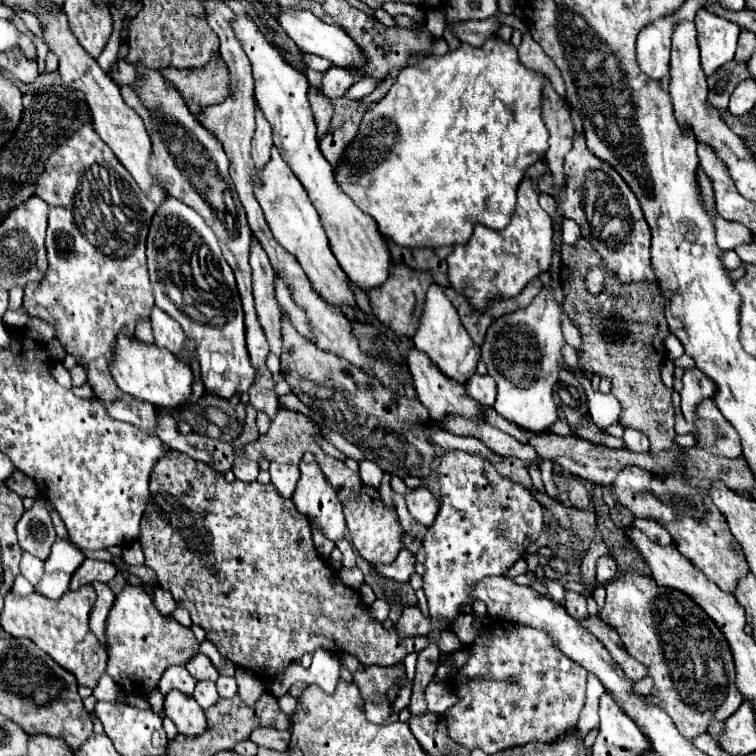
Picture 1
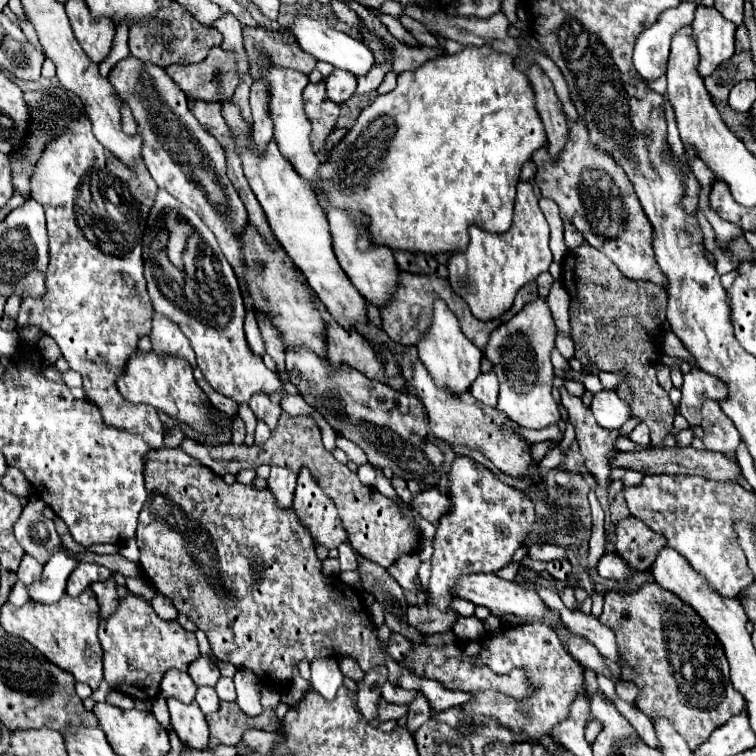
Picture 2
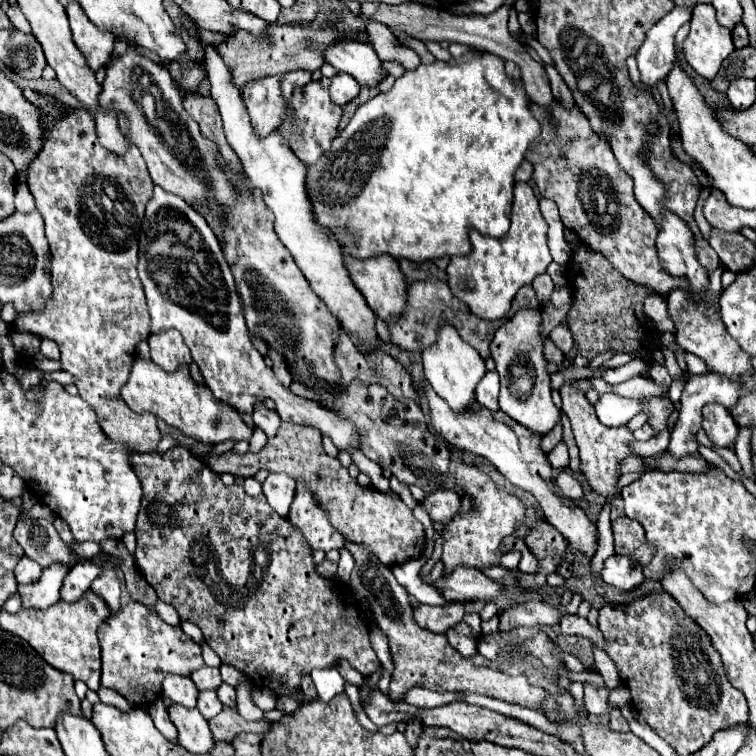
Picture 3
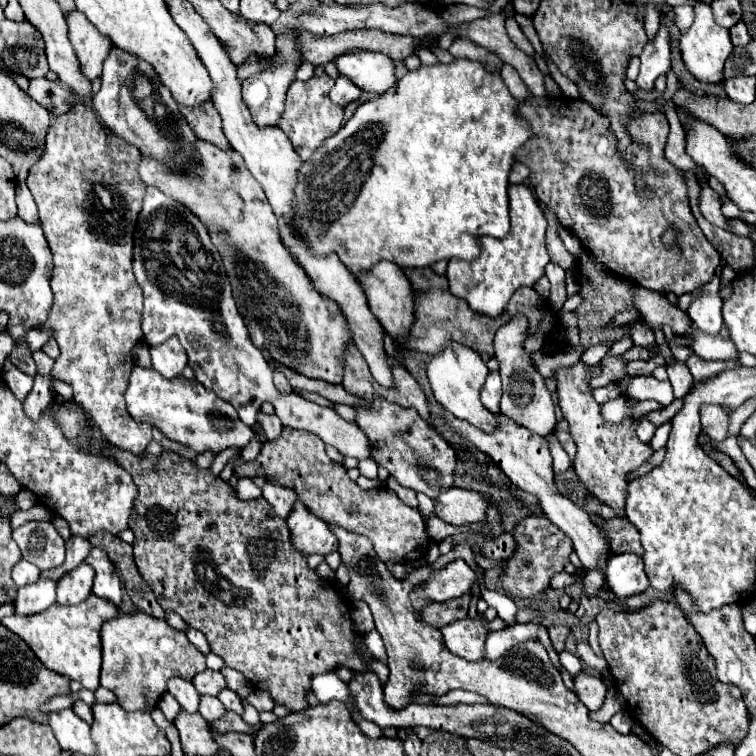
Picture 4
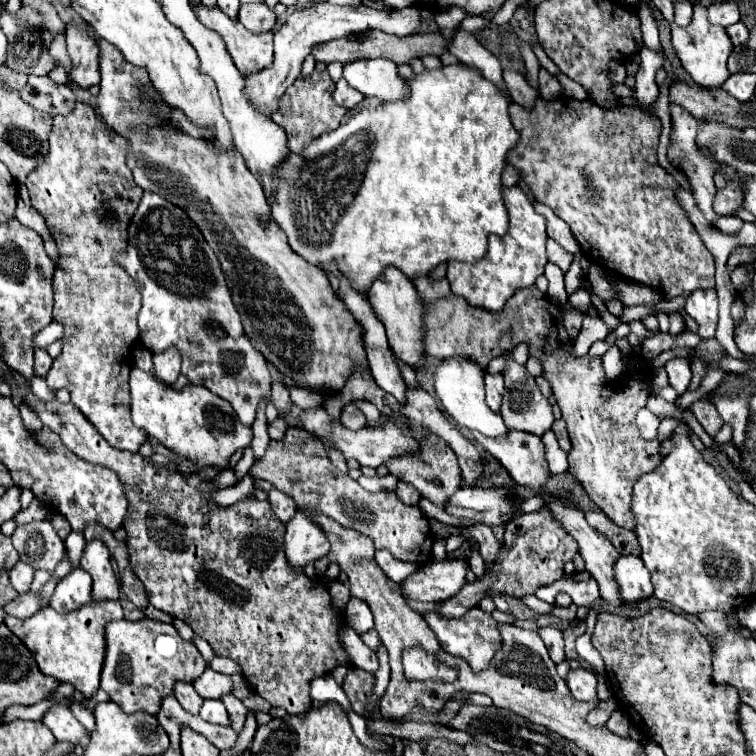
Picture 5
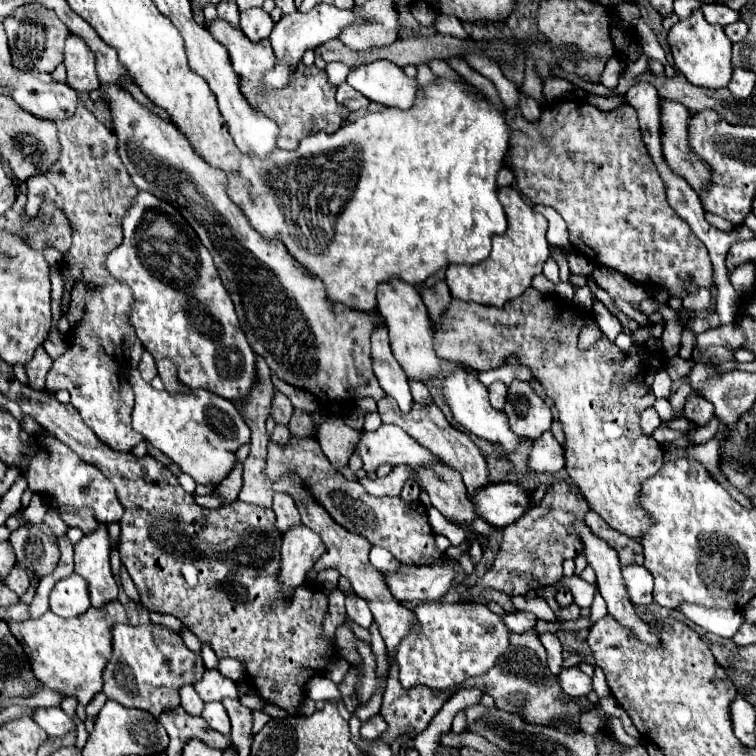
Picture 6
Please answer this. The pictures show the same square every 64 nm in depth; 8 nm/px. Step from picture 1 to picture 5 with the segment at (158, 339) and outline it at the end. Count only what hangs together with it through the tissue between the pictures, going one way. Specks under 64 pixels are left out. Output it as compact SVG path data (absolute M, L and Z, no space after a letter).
M172 348L168 352L154 354L154 368L156 368L156 376L164 384L172 386L180 376L180 354L172 352Z

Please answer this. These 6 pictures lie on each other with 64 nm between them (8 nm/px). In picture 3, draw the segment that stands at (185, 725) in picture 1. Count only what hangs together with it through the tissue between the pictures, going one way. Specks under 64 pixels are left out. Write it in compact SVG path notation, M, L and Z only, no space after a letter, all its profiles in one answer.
M174 704L170 708L170 720L178 728L178 744L196 754L206 754L214 748L214 738L208 728L208 722L204 716L200 716L198 708L182 708Z

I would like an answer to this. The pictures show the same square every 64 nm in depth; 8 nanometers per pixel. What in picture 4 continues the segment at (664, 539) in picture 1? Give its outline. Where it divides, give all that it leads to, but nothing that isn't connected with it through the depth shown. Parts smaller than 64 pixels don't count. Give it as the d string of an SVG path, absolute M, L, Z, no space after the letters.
M598 514L590 516L592 524L596 524L598 528L602 528L606 532L606 536L610 538L610 546L614 554L622 554L622 552L632 552L642 556L644 550L640 548L640 534L636 532L636 528L632 528L632 524L628 524L626 518L602 518Z

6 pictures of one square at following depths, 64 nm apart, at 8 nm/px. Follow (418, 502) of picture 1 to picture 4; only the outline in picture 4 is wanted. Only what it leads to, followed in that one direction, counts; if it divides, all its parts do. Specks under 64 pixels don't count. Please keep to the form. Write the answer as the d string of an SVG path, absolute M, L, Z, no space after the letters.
M450 488L434 500L434 514L448 524L484 522L490 508L488 496L466 488Z

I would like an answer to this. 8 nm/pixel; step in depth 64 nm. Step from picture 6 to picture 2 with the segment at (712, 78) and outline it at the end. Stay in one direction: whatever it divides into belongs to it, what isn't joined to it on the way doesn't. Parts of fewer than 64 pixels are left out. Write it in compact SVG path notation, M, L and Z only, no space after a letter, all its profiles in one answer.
M698 6L692 22L692 40L698 48L698 74L710 76L724 60L734 54L736 26L720 16L714 6Z

